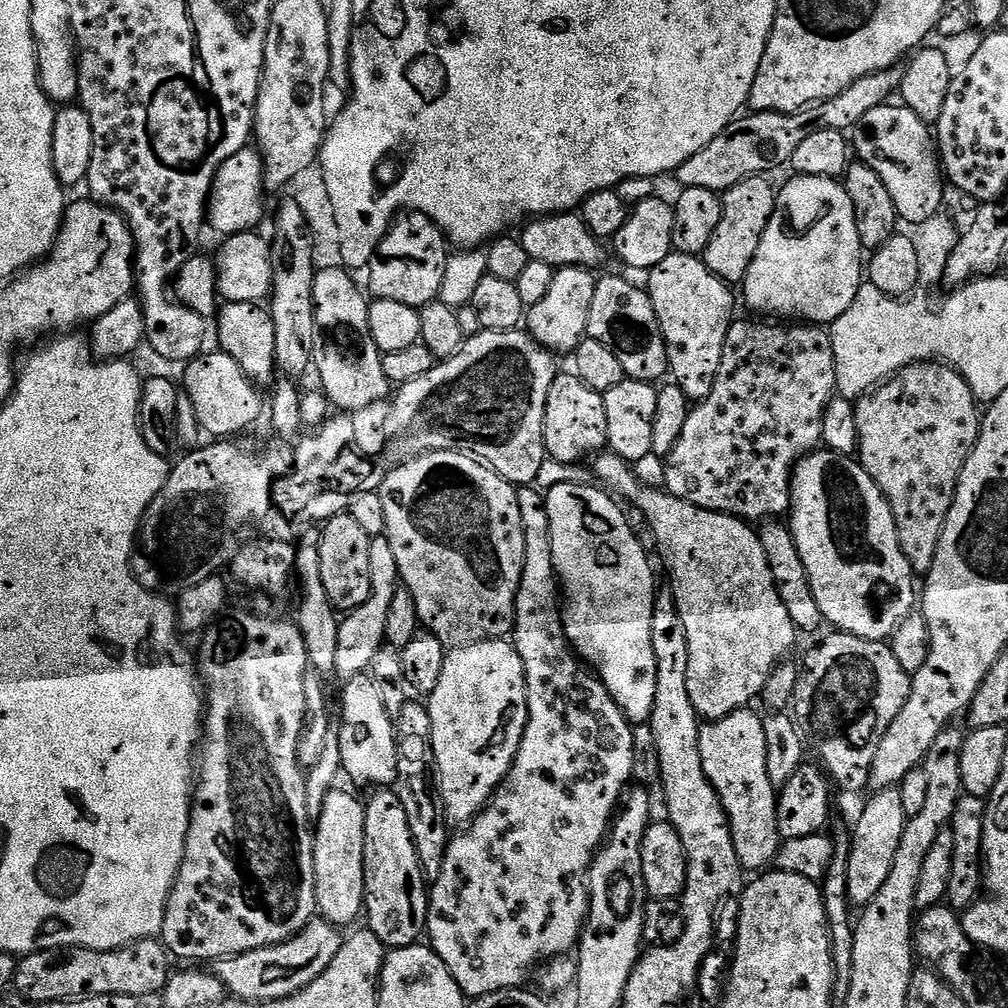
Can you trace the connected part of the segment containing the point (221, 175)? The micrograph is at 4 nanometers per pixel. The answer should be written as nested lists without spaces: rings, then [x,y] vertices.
[[[246,146],[238,150],[216,172],[216,181],[212,184],[212,195],[208,198],[208,211],[206,213],[207,223],[216,232],[221,232],[221,237],[227,238],[239,232],[250,232],[257,227],[256,223],[264,216],[264,196],[266,189],[264,186],[264,160],[260,157],[259,151],[255,147]]]

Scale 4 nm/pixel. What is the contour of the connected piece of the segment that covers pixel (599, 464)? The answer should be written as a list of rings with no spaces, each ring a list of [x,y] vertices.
[[[610,450],[599,453],[595,457],[594,463],[596,463],[596,466],[594,465],[595,479],[609,493],[615,494],[621,501],[629,500],[638,511],[644,512],[649,526],[652,527],[652,536],[656,539],[656,548],[660,551],[665,566],[668,567],[669,578],[672,579],[671,594],[676,599],[678,614],[682,614],[682,626],[686,626],[686,642],[690,646],[690,662],[686,666],[686,690],[690,690],[690,702],[694,702],[694,710],[697,716],[704,722],[721,720],[730,714],[734,714],[740,708],[749,707],[753,703],[751,700],[755,701],[759,697],[772,671],[779,664],[783,664],[789,659],[788,651],[795,646],[796,636],[798,637],[798,629],[794,626],[794,622],[790,622],[790,614],[786,610],[786,606],[782,606],[782,598],[778,598],[774,574],[770,574],[770,562],[766,562],[766,550],[762,550],[759,531],[751,523],[741,520],[738,516],[728,516],[724,512],[711,512],[705,508],[694,506],[682,498],[674,498],[667,490],[648,488],[635,476],[633,465],[629,464],[627,460],[623,460],[621,456],[615,456]]]

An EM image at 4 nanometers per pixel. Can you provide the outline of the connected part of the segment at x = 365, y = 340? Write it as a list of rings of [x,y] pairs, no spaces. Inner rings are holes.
[[[344,268],[317,271],[312,287],[312,301],[315,304],[316,338],[312,351],[312,366],[317,370],[321,389],[329,403],[339,411],[351,414],[360,412],[372,404],[379,404],[392,392],[392,385],[382,372],[382,353],[370,334],[369,299],[350,278],[351,273]]]

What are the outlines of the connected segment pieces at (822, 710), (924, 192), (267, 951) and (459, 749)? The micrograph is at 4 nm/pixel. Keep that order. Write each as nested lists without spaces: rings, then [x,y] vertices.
[[[839,630],[829,631],[829,636],[821,642],[817,648],[812,648],[804,656],[804,664],[799,665],[800,677],[798,678],[798,686],[796,687],[796,699],[794,701],[794,719],[797,728],[806,737],[807,743],[816,751],[815,759],[822,765],[823,771],[830,777],[831,783],[836,784],[844,792],[860,792],[868,788],[868,779],[870,778],[870,770],[874,766],[874,754],[878,754],[878,746],[882,746],[882,738],[886,738],[886,730],[890,730],[890,722],[894,722],[894,718],[898,718],[898,714],[902,710],[902,706],[906,706],[906,698],[910,698],[910,690],[912,689],[912,677],[906,670],[902,670],[898,658],[894,658],[894,650],[885,641],[867,640],[866,638],[858,638],[849,632]]]
[[[889,102],[870,110],[870,114],[862,117],[850,132],[850,144],[858,155],[859,163],[870,166],[878,178],[882,178],[882,186],[890,190],[890,198],[894,198],[896,215],[909,226],[917,226],[926,222],[944,208],[944,188],[946,189],[946,177],[942,171],[938,145],[934,139],[934,132],[929,125],[924,123],[918,114],[914,114],[909,108],[905,108],[896,102]]]
[[[313,918],[296,936],[280,944],[250,950],[246,954],[217,960],[214,975],[224,983],[225,989],[237,1000],[277,1000],[286,998],[314,982],[338,954],[342,943],[341,929],[323,918]]]
[[[501,638],[451,649],[445,655],[438,687],[427,697],[426,709],[432,727],[439,799],[453,825],[467,825],[504,783],[526,730],[526,674],[515,643]]]

